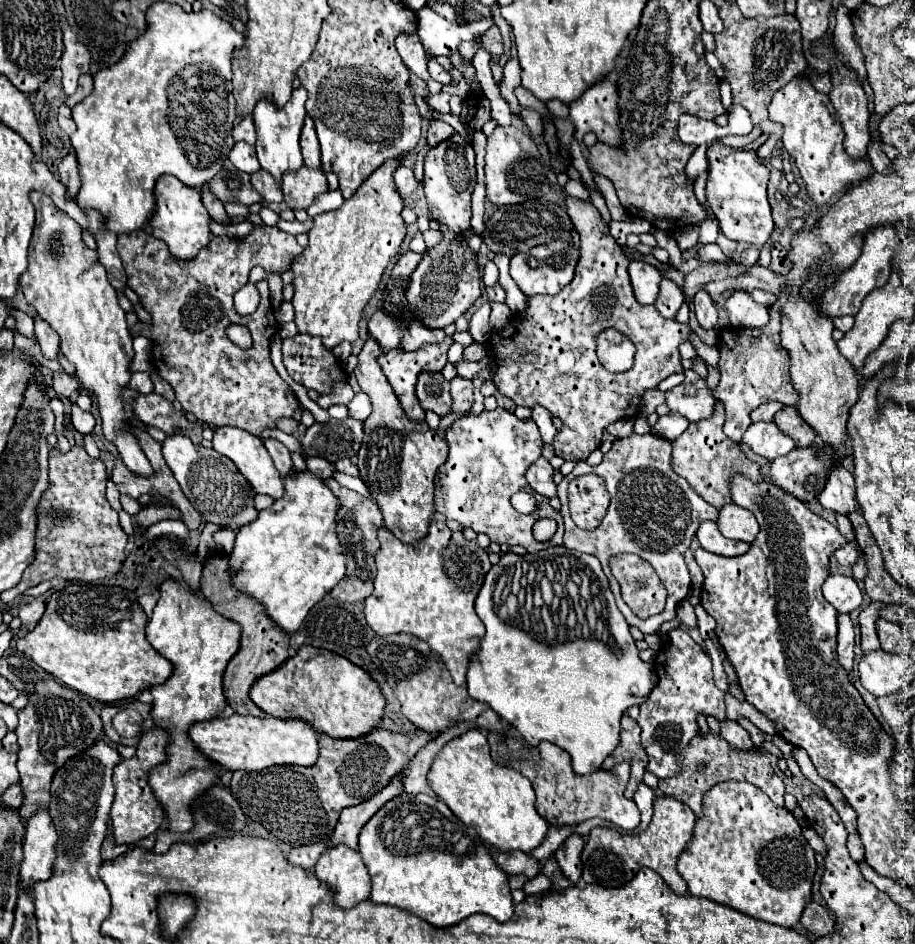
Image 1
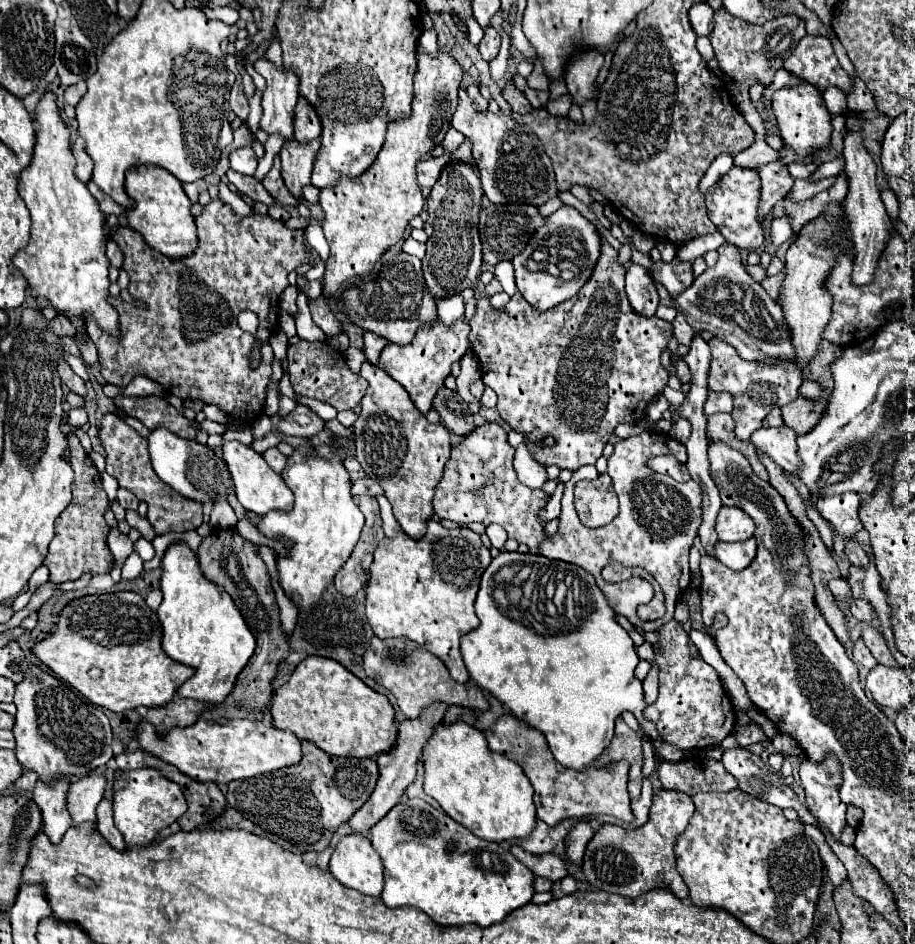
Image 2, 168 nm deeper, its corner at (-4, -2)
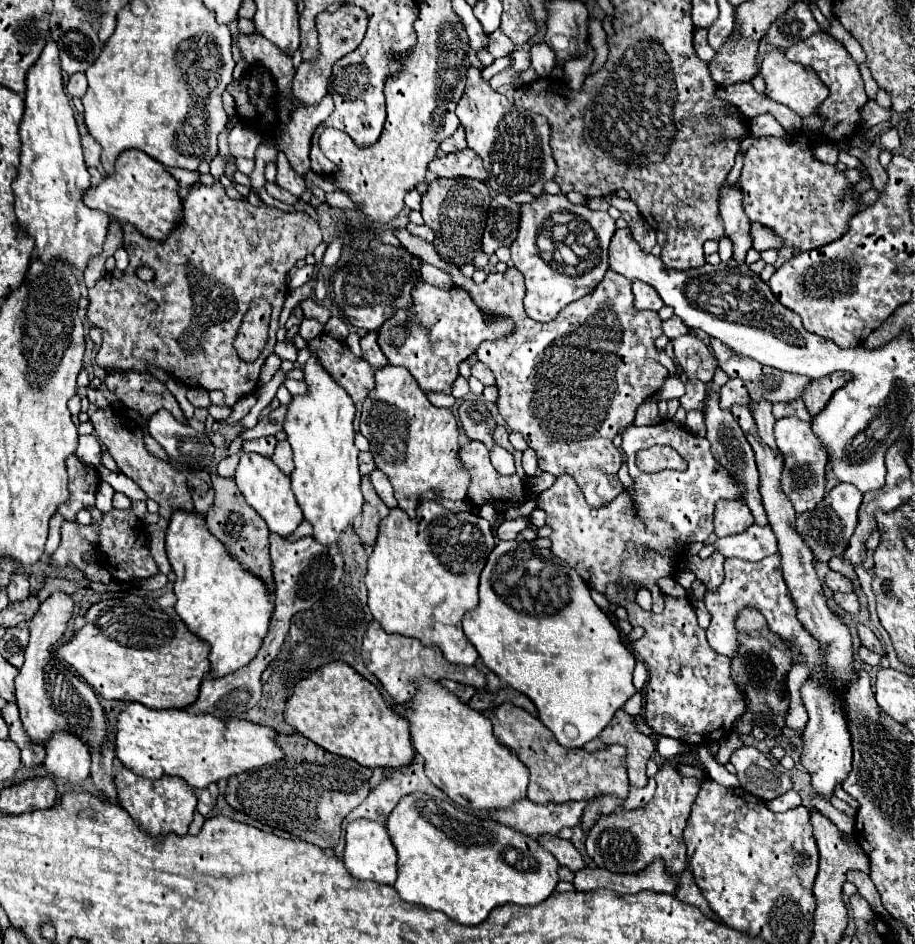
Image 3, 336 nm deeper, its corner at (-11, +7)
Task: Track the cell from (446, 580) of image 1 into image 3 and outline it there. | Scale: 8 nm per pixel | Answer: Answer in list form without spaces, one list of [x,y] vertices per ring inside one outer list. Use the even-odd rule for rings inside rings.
[[[422,501],[420,503],[420,517],[416,519],[410,519],[400,507],[394,507],[390,509],[388,517],[384,517],[380,521],[380,535],[378,535],[378,541],[374,545],[374,551],[372,555],[368,557],[368,573],[366,573],[366,587],[368,587],[368,607],[374,615],[374,619],[382,625],[382,629],[386,633],[398,633],[398,635],[406,635],[406,637],[412,637],[412,639],[418,639],[420,643],[424,645],[436,645],[442,655],[454,663],[454,665],[474,665],[476,659],[478,659],[478,653],[474,649],[474,645],[466,639],[464,631],[462,631],[462,617],[466,615],[466,611],[470,609],[476,609],[478,605],[478,579],[480,579],[480,573],[486,565],[486,559],[488,555],[492,553],[494,549],[494,535],[492,535],[492,529],[488,525],[486,519],[474,515],[474,513],[452,513],[448,509],[444,509],[442,505],[438,505],[436,501]]]

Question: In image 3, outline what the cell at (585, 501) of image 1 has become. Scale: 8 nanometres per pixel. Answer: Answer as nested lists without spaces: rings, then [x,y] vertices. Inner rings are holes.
[[[406,229],[396,231],[396,237],[408,251],[420,255],[426,263],[436,265],[442,271],[450,273],[454,283],[460,289],[464,289],[488,317],[506,317],[514,321],[512,333],[504,335],[498,341],[484,341],[476,349],[480,363],[490,367],[496,377],[496,387],[498,387],[496,405],[500,415],[506,419],[512,431],[524,435],[528,447],[536,451],[538,467],[542,471],[548,471],[556,477],[564,473],[572,475],[580,485],[586,503],[590,507],[610,505],[624,491],[624,485],[616,475],[622,457],[618,449],[612,445],[612,439],[634,423],[636,409],[648,397],[652,397],[668,377],[668,369],[658,361],[658,349],[656,349],[656,339],[664,335],[662,319],[658,317],[658,313],[638,311],[634,307],[630,279],[608,269],[600,285],[590,295],[584,295],[580,301],[566,305],[556,315],[554,321],[538,323],[532,321],[524,311],[524,279],[516,267],[508,269],[506,273],[490,273],[484,283],[476,285],[472,279],[466,279],[456,265],[442,263],[442,259],[438,257],[436,249],[430,243],[412,237]]]

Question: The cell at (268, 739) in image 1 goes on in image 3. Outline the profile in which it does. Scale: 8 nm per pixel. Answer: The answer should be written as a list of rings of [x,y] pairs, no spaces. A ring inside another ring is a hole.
[[[126,703],[122,713],[118,715],[116,723],[116,757],[122,761],[124,767],[142,773],[148,779],[160,779],[162,775],[176,775],[182,777],[186,783],[194,787],[208,787],[214,781],[228,779],[232,775],[244,773],[254,767],[262,767],[272,761],[280,761],[284,757],[282,747],[278,745],[276,729],[258,725],[246,719],[218,719],[212,715],[190,715],[182,709],[150,709],[142,703]]]

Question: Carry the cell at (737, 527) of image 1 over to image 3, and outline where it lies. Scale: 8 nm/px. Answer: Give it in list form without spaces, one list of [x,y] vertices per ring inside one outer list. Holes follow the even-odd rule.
[[[722,499],[716,503],[716,511],[714,511],[714,527],[716,529],[714,529],[714,533],[718,537],[742,533],[752,523],[754,523],[754,517],[752,517],[748,505],[744,505],[744,501]]]

